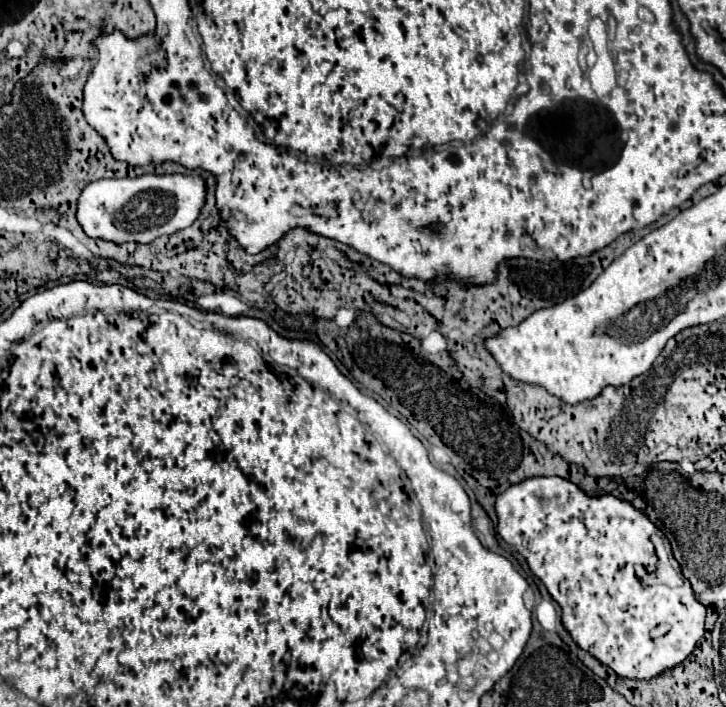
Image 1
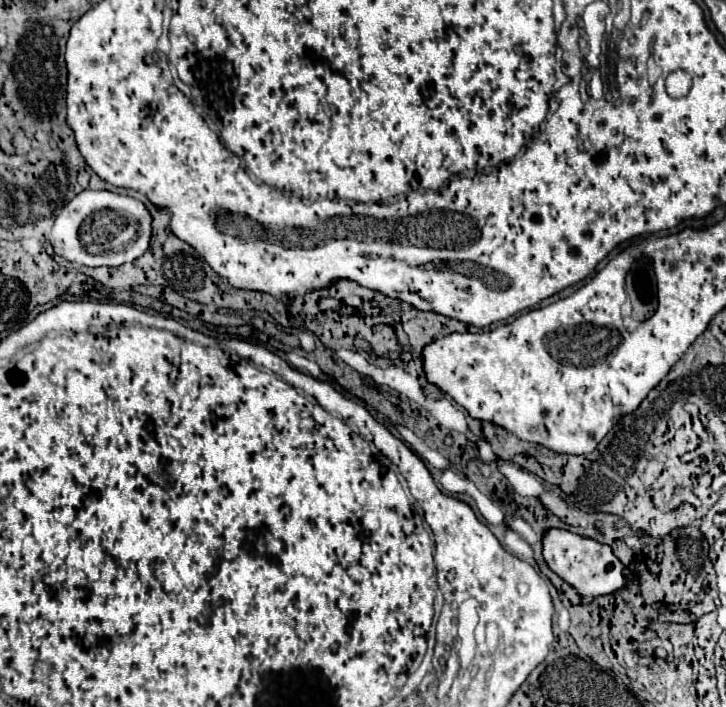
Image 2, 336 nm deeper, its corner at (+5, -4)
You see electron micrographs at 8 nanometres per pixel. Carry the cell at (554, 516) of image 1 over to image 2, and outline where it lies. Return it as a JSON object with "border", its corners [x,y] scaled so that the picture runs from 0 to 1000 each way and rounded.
{"border":[[[760,747],[749,755],[749,781],[747,784],[749,784],[749,792],[755,795],[755,801],[774,820],[780,820],[785,829],[791,829],[804,851],[813,851],[815,846],[821,846],[826,840],[843,840],[862,829],[862,818],[857,812],[857,806],[862,801],[846,786],[843,775],[835,769],[824,769],[813,761],[802,761],[796,755]]]}

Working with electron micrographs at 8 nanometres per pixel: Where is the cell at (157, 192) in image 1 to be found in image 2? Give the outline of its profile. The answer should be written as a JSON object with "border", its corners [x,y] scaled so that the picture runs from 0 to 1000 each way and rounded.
{"border":[[[116,269],[85,294],[66,339],[88,368],[132,379],[168,376],[193,365],[207,351],[207,331],[209,308],[193,283],[146,269]]]}

